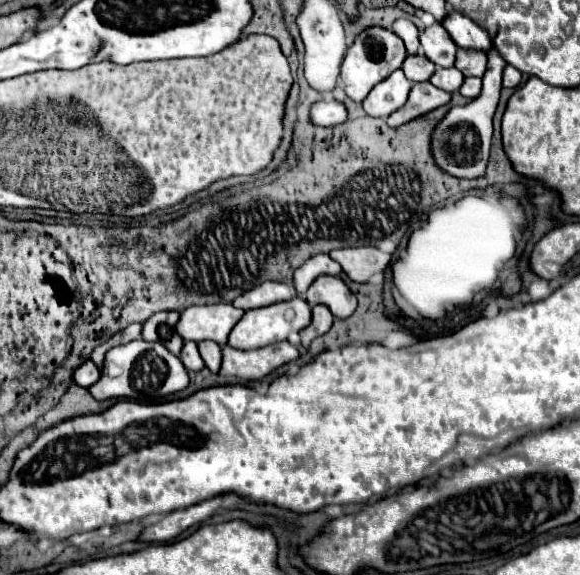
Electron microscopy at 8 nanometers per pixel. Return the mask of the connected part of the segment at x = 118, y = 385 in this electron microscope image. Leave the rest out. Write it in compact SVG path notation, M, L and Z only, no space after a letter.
M130 341L126 345L114 347L106 353L104 367L100 371L100 379L88 387L94 399L104 401L104 399L146 399L158 401L170 393L182 391L188 387L188 373L182 365L182 361L172 355L164 345L160 343L150 343L150 341Z

